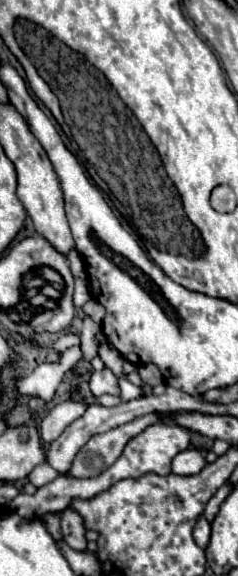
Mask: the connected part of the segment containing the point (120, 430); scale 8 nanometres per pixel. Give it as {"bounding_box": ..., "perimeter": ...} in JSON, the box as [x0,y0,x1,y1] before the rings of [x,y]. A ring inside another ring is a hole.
{"bounding_box":[69,413,159,479],"perimeter":[[[159,413],[143,415],[139,419],[133,419],[131,423],[125,423],[121,427],[115,427],[111,431],[105,431],[101,435],[93,435],[81,451],[75,455],[73,465],[69,469],[69,475],[75,479],[89,479],[101,475],[107,467],[115,463],[115,459],[121,455],[127,441],[135,435],[139,435],[147,425],[159,421]]]}

